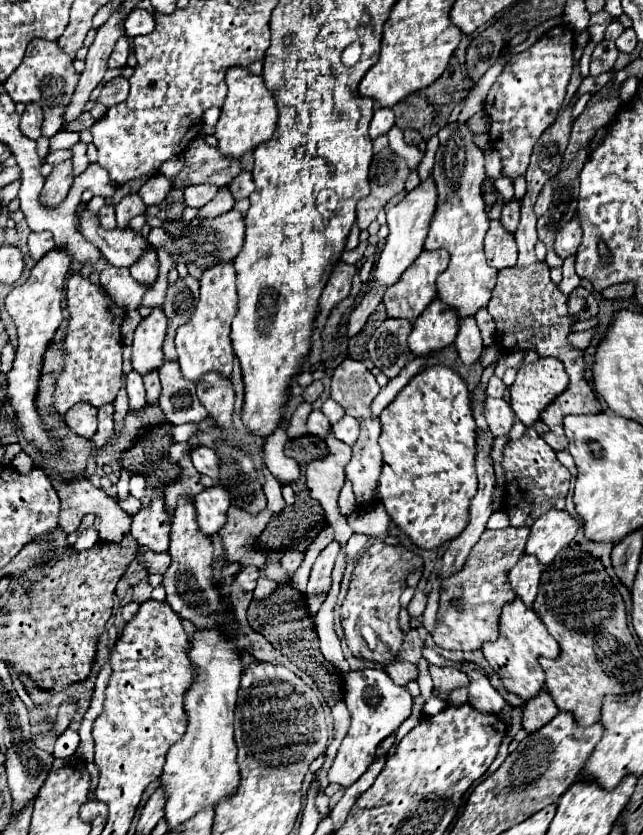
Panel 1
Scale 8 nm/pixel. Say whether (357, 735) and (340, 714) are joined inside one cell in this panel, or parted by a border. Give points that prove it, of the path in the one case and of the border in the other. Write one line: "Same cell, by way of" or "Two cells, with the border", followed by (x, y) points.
Two cells, with the border (337, 754), (342, 740), (344, 740), (348, 733), (351, 722), (350, 712), (348, 712), (348, 706), (346, 706), (344, 699)

